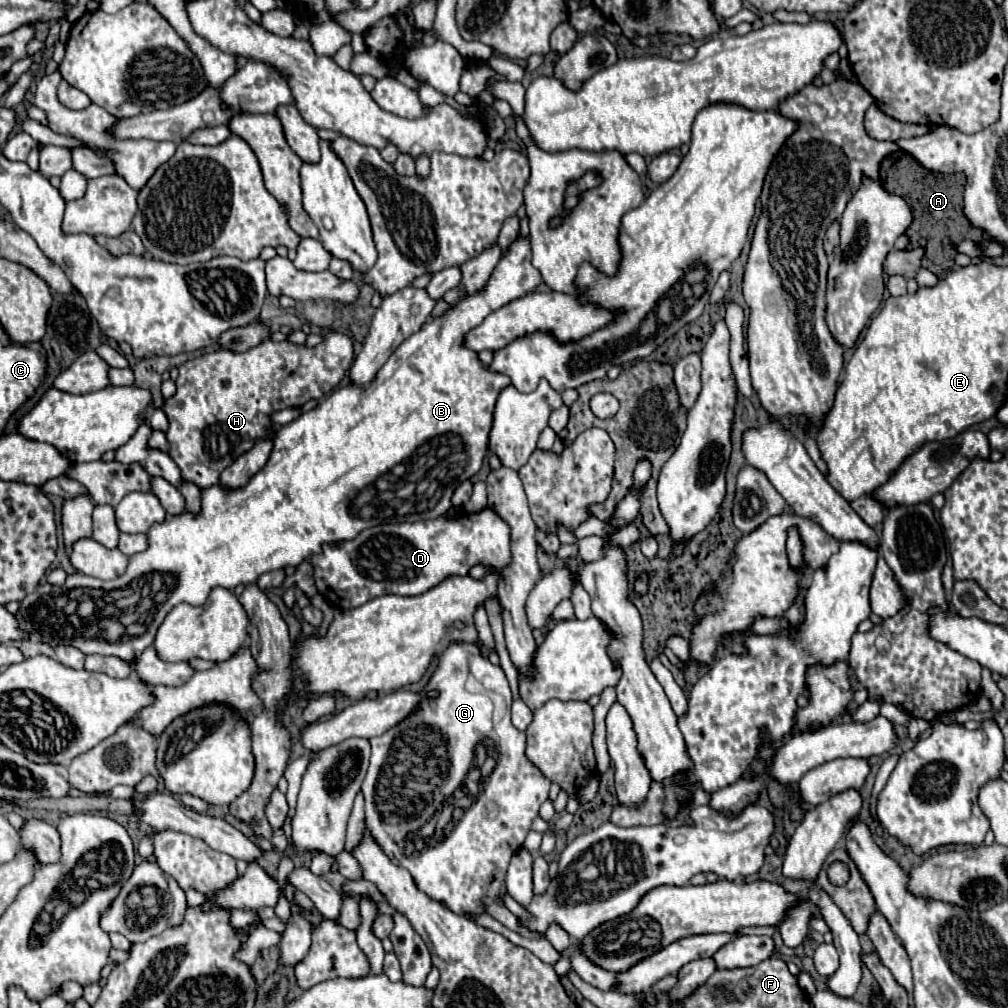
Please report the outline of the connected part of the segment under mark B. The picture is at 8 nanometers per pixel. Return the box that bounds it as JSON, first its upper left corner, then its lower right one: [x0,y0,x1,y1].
[20,236,542,666]

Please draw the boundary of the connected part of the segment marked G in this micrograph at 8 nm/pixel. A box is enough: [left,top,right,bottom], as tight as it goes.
[362,644,550,920]

